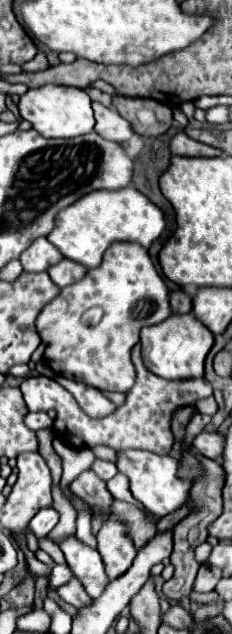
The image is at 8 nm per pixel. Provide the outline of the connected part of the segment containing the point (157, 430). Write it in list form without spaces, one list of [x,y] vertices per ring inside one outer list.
[[[136,344],[132,348],[132,362],[136,364],[136,382],[126,392],[126,400],[122,406],[118,406],[112,414],[104,418],[90,418],[80,410],[78,402],[72,398],[68,390],[64,390],[56,380],[46,376],[26,376],[20,384],[24,402],[30,412],[44,412],[44,410],[56,410],[54,420],[54,436],[60,438],[64,444],[72,448],[96,448],[96,446],[110,446],[116,452],[120,450],[148,450],[156,454],[168,454],[174,444],[174,434],[170,428],[172,416],[176,410],[184,406],[194,406],[198,400],[208,398],[212,394],[212,386],[206,380],[182,380],[182,382],[166,382],[164,378],[158,378],[150,374],[140,358],[140,346]]]

